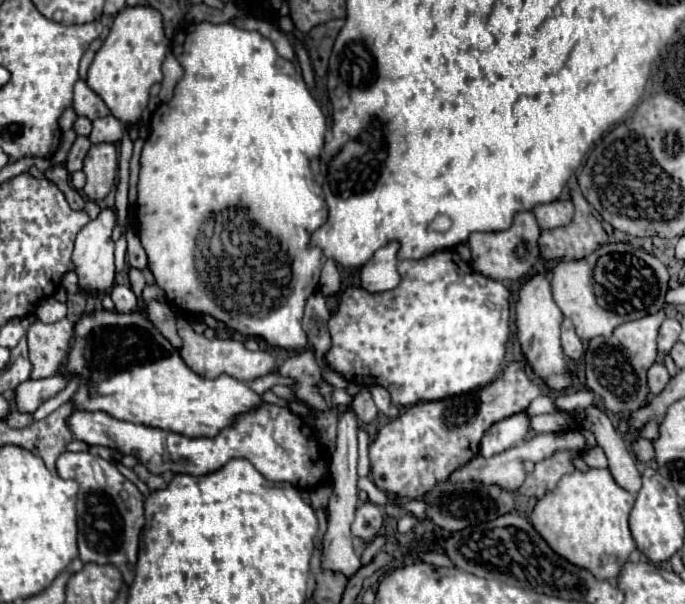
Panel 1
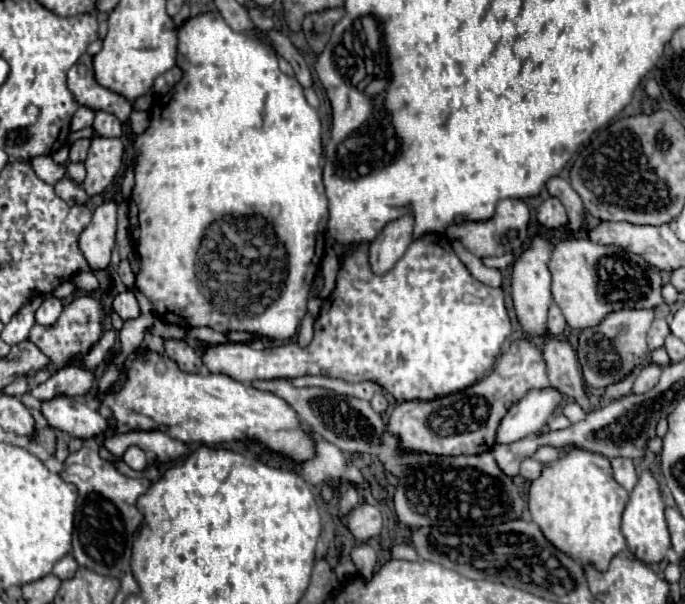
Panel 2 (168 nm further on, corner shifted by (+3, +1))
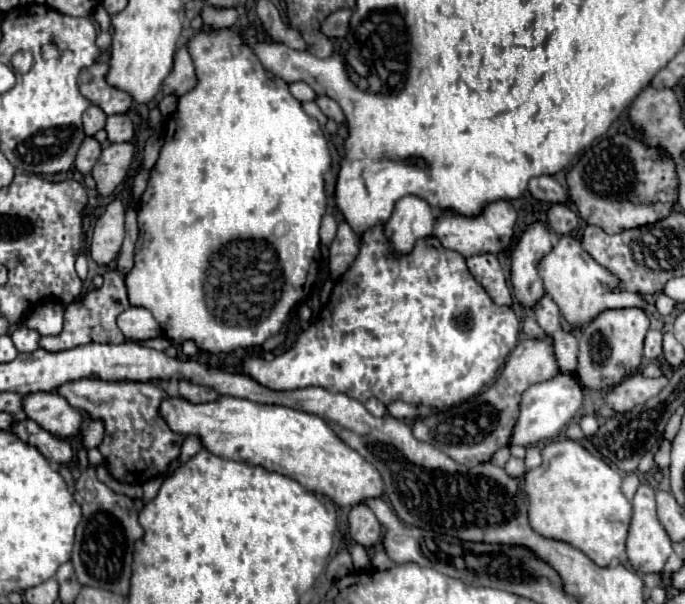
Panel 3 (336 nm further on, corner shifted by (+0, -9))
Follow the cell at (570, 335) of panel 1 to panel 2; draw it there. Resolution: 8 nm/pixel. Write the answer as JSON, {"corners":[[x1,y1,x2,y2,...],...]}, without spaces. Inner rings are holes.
{"corners":[[552,304,548,310,548,332,552,336,562,336,566,330,566,320,558,308,558,304]]}

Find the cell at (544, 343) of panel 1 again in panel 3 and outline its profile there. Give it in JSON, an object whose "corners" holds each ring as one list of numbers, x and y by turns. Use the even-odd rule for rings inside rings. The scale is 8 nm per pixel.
{"corners":[[541,222,531,224,517,242,517,248,511,256,511,282,515,298,525,308,533,310,545,294,537,266,541,258,547,256,549,252,551,252,551,234]]}

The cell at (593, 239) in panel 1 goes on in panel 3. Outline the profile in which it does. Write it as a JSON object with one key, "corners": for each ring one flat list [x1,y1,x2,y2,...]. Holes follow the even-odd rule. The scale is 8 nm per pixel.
{"corners":[[539,176,529,182,529,192,533,198,549,204,565,204,569,200,569,192,553,178,553,176]]}

